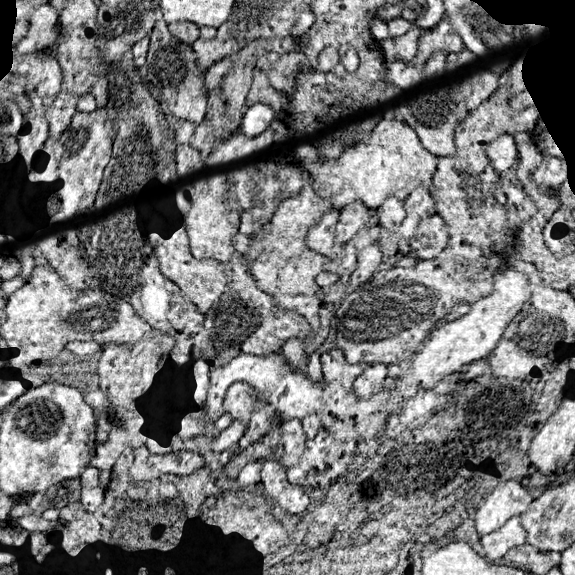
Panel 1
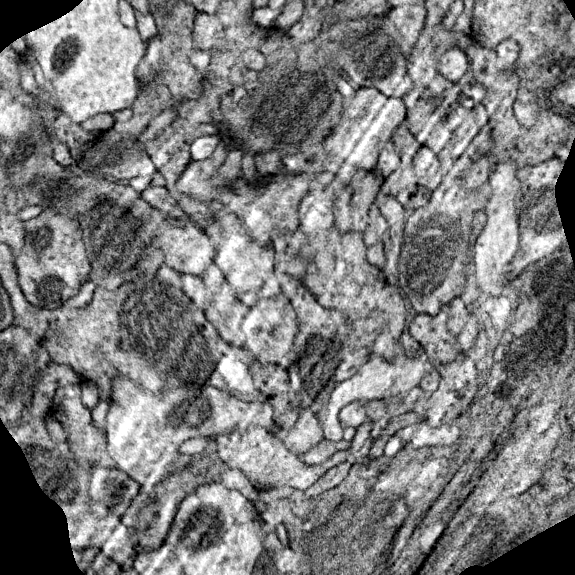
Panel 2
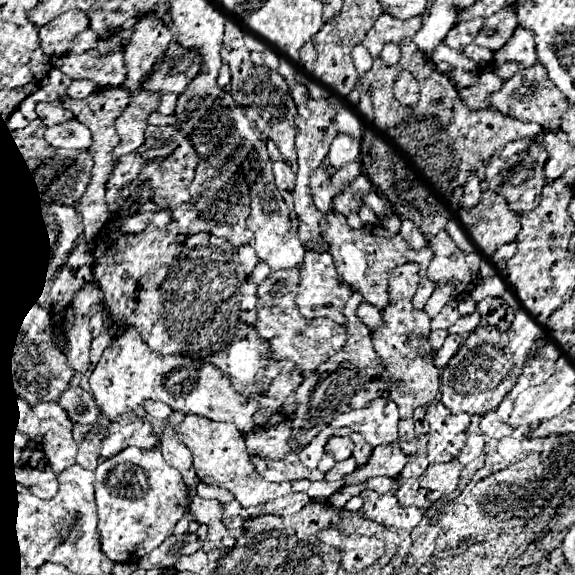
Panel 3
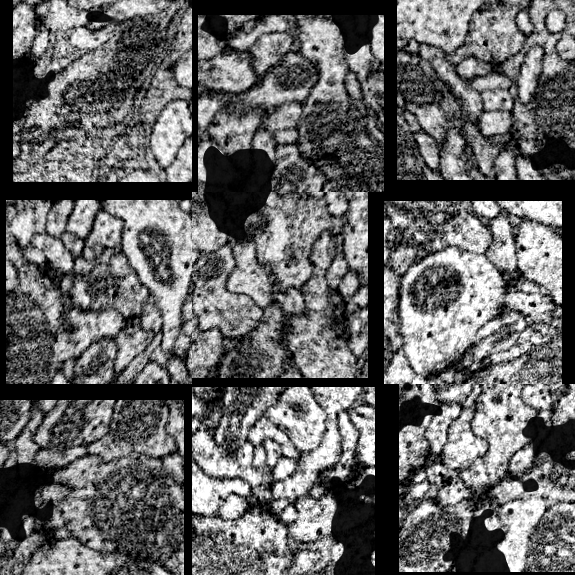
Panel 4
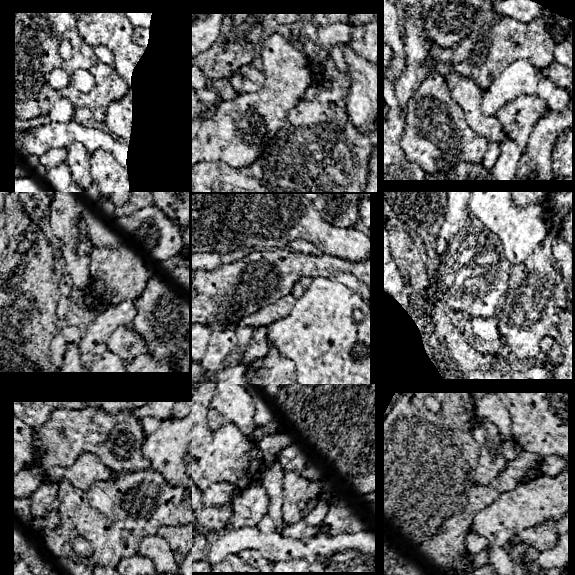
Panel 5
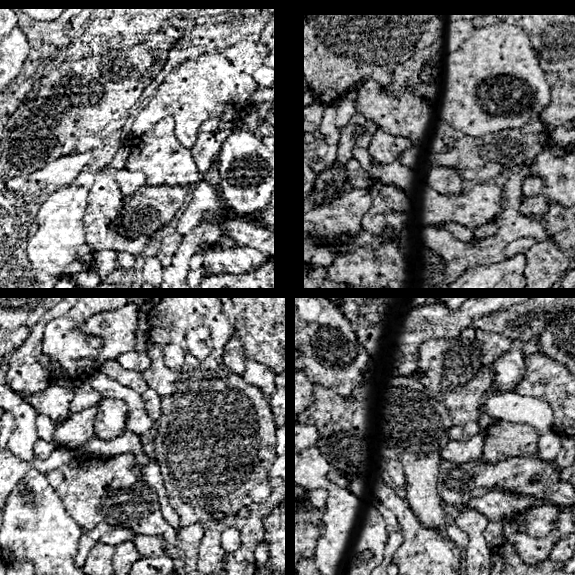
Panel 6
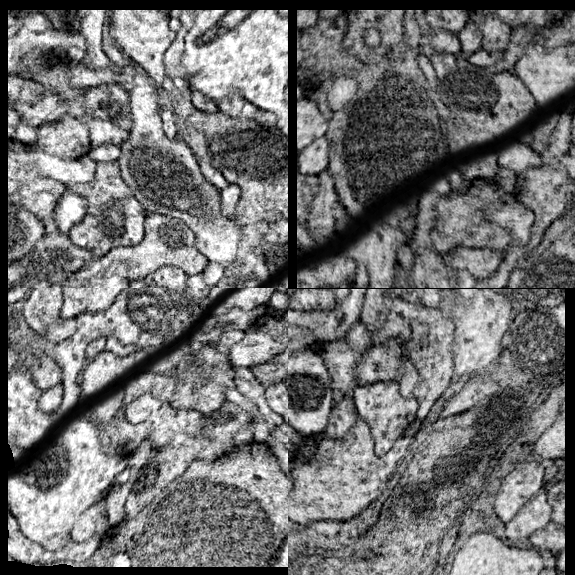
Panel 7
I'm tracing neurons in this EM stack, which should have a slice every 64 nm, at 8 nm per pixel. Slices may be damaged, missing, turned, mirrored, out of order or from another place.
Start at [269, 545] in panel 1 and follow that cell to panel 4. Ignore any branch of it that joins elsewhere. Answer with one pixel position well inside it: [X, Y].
[305, 561]

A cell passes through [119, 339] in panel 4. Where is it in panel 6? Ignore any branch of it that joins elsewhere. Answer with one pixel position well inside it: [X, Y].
[77, 428]

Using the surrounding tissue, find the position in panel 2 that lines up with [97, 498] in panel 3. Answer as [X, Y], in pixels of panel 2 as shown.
[180, 568]

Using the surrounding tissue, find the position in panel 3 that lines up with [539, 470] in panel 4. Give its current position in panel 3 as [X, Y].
[570, 330]

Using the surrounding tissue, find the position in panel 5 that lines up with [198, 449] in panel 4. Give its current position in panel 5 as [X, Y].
[537, 531]

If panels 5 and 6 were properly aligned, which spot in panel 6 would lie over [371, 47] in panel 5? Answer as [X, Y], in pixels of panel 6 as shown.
[539, 268]

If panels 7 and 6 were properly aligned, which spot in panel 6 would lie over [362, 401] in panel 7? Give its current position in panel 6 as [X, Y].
[189, 169]

